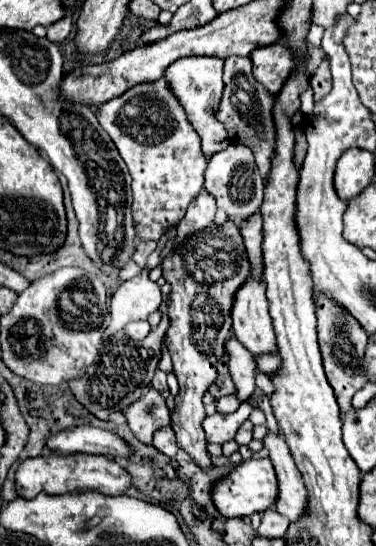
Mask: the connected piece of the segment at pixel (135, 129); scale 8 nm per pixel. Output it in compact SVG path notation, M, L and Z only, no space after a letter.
M164 78L148 84L138 84L130 90L126 90L120 98L114 98L100 106L100 112L96 114L102 128L108 132L112 142L116 144L122 160L126 162L130 174L132 174L132 216L136 224L136 232L140 240L160 240L168 228L178 224L188 204L200 194L202 182L204 182L204 170L206 170L206 158L200 150L200 136L194 132L194 128L188 124L182 106L176 102L174 94L168 90L168 84Z

